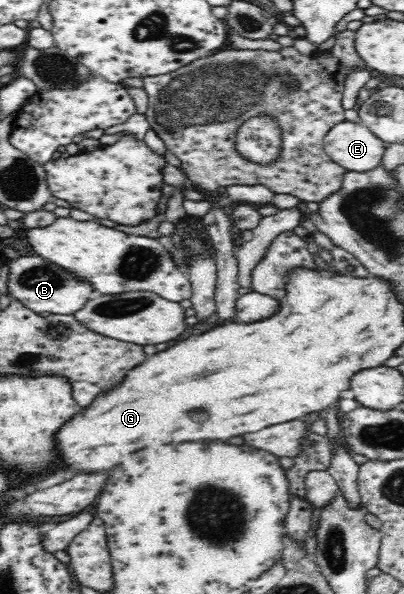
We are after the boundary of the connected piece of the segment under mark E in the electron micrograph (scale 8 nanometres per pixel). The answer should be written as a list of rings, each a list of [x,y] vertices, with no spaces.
[[[346,120],[328,131],[323,146],[332,161],[342,168],[362,173],[380,165],[388,145],[364,124]]]

